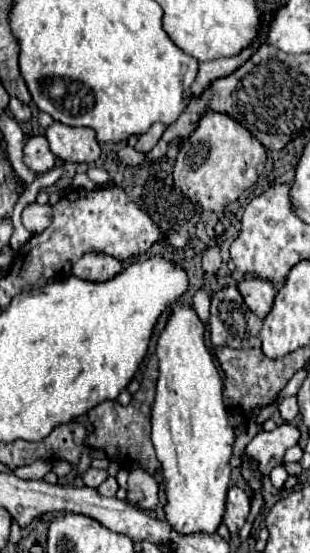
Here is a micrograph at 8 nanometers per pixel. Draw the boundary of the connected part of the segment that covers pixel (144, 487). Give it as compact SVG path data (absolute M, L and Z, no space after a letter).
M133 470L129 474L127 500L143 510L155 510L159 504L159 484L153 476L143 470Z

